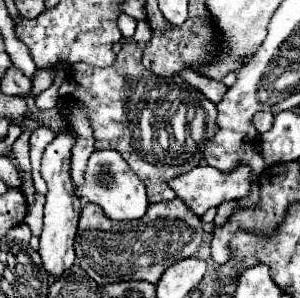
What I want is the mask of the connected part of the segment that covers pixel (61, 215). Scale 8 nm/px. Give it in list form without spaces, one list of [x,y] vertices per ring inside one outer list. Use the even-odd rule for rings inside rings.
[[[70,125],[62,127],[62,131],[54,137],[54,141],[46,147],[42,155],[42,177],[48,185],[48,195],[46,195],[46,205],[44,205],[44,231],[40,235],[40,255],[44,269],[58,277],[62,275],[68,267],[74,265],[74,237],[78,231],[78,221],[80,221],[80,211],[82,203],[78,195],[74,193],[74,183],[70,179],[70,163],[72,163],[72,147],[76,143],[76,133]]]

